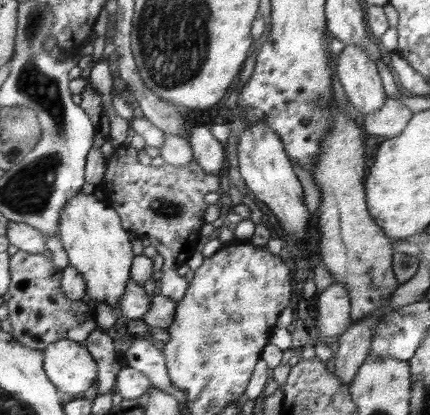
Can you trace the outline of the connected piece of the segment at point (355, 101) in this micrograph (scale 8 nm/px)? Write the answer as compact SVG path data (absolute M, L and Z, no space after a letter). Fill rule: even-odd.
M347 44L337 60L338 80L344 87L353 111L366 116L378 110L386 93L372 57L357 44Z

